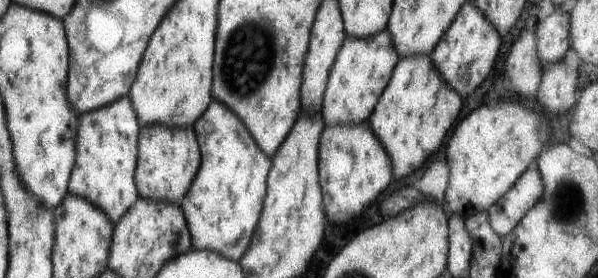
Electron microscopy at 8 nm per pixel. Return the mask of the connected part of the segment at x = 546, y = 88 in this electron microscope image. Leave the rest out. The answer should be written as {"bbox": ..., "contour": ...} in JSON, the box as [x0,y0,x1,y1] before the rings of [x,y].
{"bbox":[538,60,578,114],"contour":[[[562,60],[558,64],[552,64],[552,66],[543,69],[540,88],[538,88],[538,98],[550,110],[550,113],[558,112],[558,114],[562,114],[562,112],[569,112],[570,108],[577,102],[577,96],[574,94],[576,86],[578,86],[578,71]]]}

